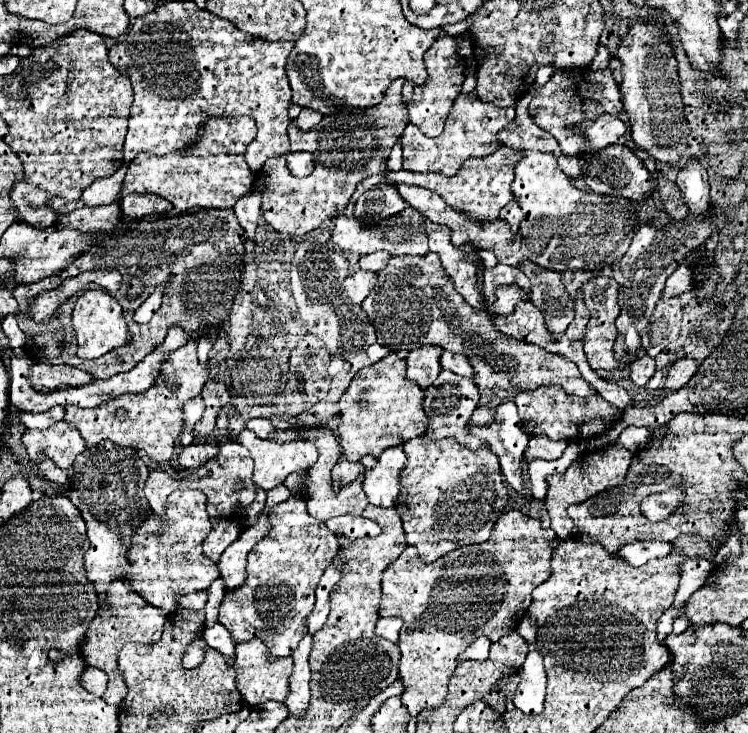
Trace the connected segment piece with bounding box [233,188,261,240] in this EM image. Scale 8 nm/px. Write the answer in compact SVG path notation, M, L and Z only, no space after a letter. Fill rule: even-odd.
M253 188L247 192L247 196L241 196L237 200L237 204L233 206L241 226L245 228L245 240L255 238L255 228L257 228L257 220L259 220L259 208L261 208L261 194L255 194Z

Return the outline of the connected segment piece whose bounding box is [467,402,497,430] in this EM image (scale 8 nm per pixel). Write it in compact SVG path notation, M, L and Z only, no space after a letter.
M491 402L477 406L477 410L473 412L473 416L471 416L469 424L467 424L467 430L473 428L473 426L489 426L495 420L495 410L497 408Z

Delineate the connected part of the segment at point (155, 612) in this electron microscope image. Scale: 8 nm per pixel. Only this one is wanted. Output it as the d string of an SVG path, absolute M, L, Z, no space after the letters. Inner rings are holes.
M115 580L109 586L109 608L99 608L99 614L93 618L89 632L85 636L85 646L83 646L83 656L87 664L107 672L109 676L109 686L103 694L105 702L123 702L123 698L127 696L127 684L117 666L117 656L123 644L127 642L149 644L153 640L159 640L163 632L163 624L165 624L165 612L161 612L159 608L153 608L137 592L133 592L127 580Z

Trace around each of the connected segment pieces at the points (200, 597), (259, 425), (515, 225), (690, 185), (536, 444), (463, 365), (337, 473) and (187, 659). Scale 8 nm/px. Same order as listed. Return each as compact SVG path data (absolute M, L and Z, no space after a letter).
M195 592L195 594L187 594L187 596L179 596L179 608L193 608L193 610L201 610L207 604L207 592Z
M254 418L246 422L245 428L253 430L260 438L267 439L275 428L271 420L265 418Z
M509 202L509 208L501 210L501 218L507 220L511 224L511 230L517 232L519 230L519 222L521 222L521 210L517 208L515 202Z
M693 160L683 166L677 174L677 186L681 190L681 198L687 204L691 214L707 214L709 212L709 182L705 168Z
M533 436L533 438L529 440L529 446L527 446L525 452L523 452L523 460L525 460L525 462L537 460L537 458L557 460L557 458L561 458L561 454L563 454L565 448L567 448L567 442L565 442L565 440L553 442L553 440L549 440L547 436Z
M443 352L441 354L441 366L445 370L451 370L459 376L467 376L467 378L473 378L473 368L467 360L467 356L461 356L461 354L453 354L453 352Z
M339 460L333 468L333 490L339 492L345 484L353 482L359 474L363 474L365 468L361 462L349 462L349 460Z
M199 634L197 636L197 640L191 644L191 648L185 652L185 656L183 656L183 664L185 664L185 668L193 668L193 666L197 666L197 664L201 664L201 660L203 660L203 652L205 652L205 640L203 640L203 636Z

